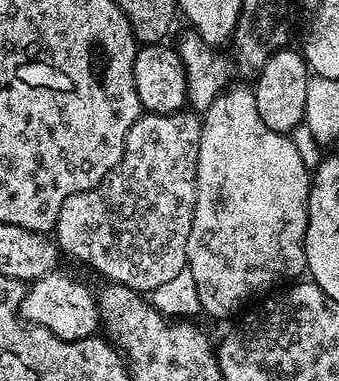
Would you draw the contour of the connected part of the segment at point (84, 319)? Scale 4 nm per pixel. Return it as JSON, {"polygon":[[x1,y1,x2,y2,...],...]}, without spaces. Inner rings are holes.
{"polygon":[[63,270,44,274,26,289,22,305,18,307,19,317,26,324,38,324,61,340,89,340,100,328,100,313,95,289,73,280]]}

